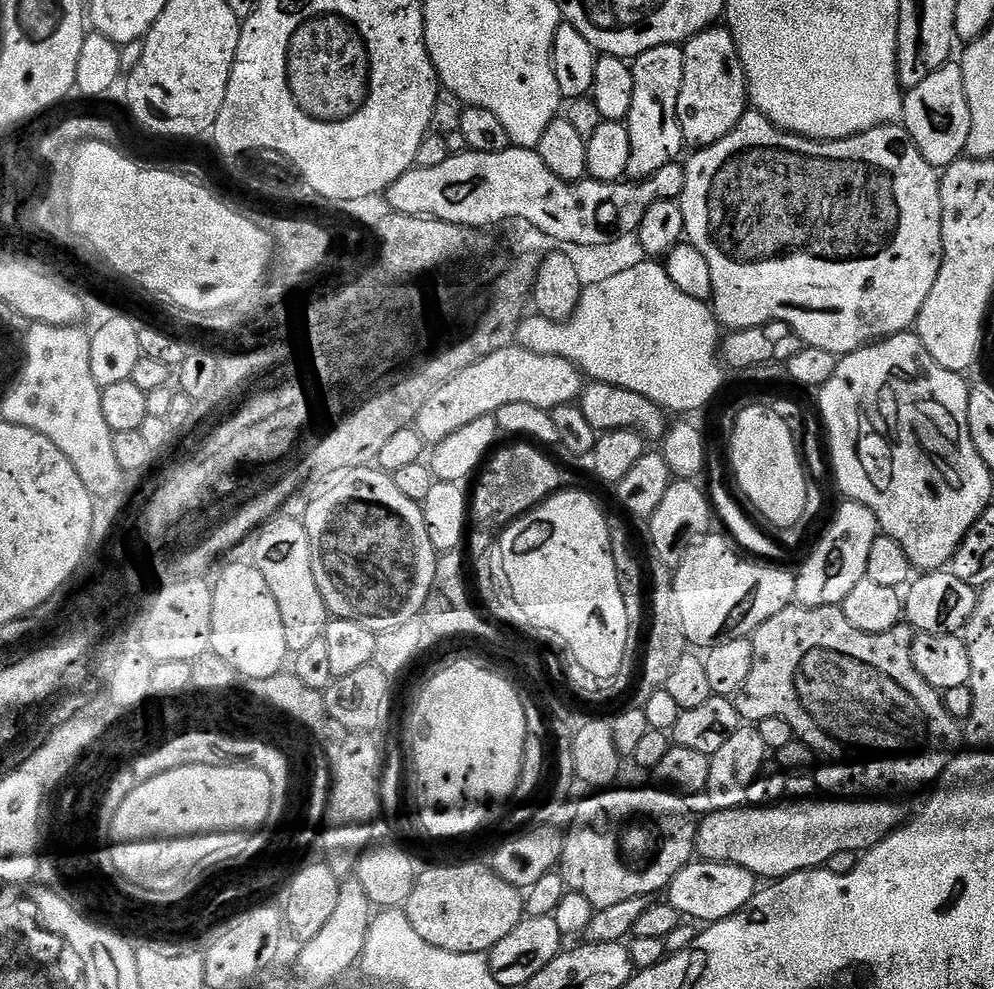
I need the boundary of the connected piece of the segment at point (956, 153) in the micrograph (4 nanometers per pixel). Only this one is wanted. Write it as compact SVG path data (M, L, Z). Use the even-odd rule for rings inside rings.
M959 63L943 64L930 78L907 89L904 97L902 127L910 134L914 146L937 170L948 168L964 156L966 138L970 134L970 106L966 103L966 86L962 86Z

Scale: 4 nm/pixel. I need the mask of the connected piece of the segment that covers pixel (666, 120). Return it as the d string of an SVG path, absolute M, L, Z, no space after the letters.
M681 45L654 46L646 54L631 61L634 74L634 102L626 121L630 134L630 162L627 179L644 180L668 163L681 159L680 151L686 148L682 126L678 122L678 94L682 90L684 50Z

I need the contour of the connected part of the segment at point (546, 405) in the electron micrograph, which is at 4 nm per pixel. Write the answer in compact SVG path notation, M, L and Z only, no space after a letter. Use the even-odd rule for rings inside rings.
M511 346L467 366L444 385L438 386L418 411L414 427L425 445L431 446L454 434L454 430L462 430L462 426L474 422L474 418L491 416L502 406L510 406L510 402L549 410L579 401L585 383L581 371L566 358L531 353L528 349Z

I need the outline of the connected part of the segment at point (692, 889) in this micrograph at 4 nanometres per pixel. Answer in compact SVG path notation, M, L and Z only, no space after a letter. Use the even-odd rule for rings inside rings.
M697 859L695 862L681 866L676 873L670 876L666 887L669 906L672 907L674 911L681 912L681 914L684 915L682 917L687 918L692 922L699 922L704 926L717 924L726 918L730 918L734 914L738 914L738 910L745 908L750 902L750 898L756 895L757 891L758 877L750 870L746 870L742 866L719 864L713 860L701 859Z

